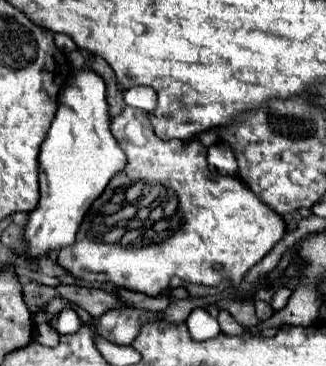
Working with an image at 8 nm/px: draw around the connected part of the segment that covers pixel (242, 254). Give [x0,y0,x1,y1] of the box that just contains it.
[58,107,282,297]

